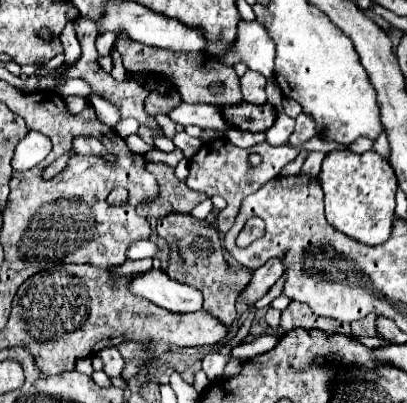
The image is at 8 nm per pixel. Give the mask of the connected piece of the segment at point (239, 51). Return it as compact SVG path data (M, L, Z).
M242 20L242 22L238 22L234 50L230 50L230 54L218 54L216 58L226 66L244 62L250 70L256 70L264 76L272 76L274 42L270 40L270 36L262 24Z

